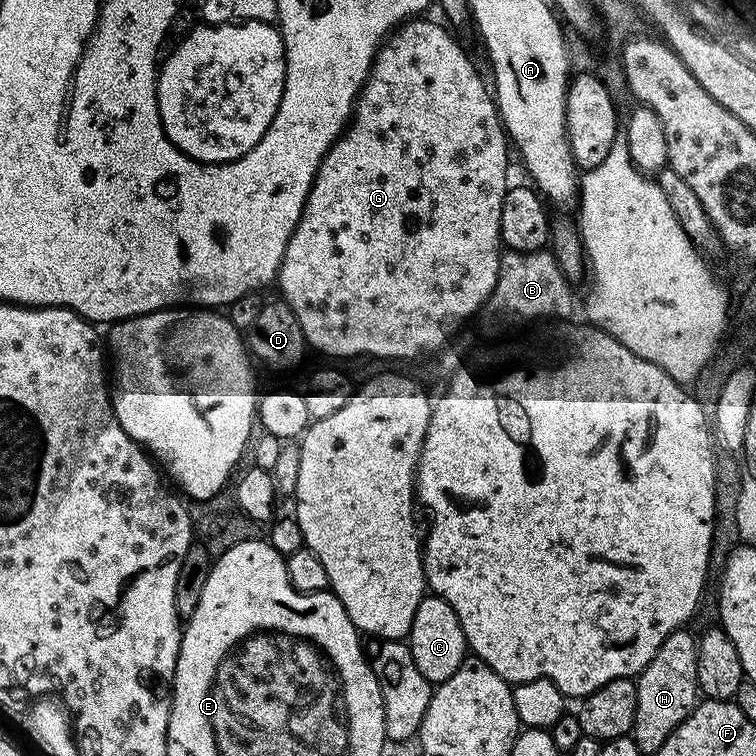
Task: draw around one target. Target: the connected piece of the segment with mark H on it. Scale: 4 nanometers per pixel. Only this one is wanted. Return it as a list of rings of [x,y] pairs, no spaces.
[[[687,627],[677,628],[669,634],[666,642],[658,646],[658,654],[650,658],[648,665],[635,677],[638,690],[638,710],[630,737],[641,754],[651,754],[682,726],[682,722],[696,708],[701,695],[698,686],[698,640],[688,633]]]

